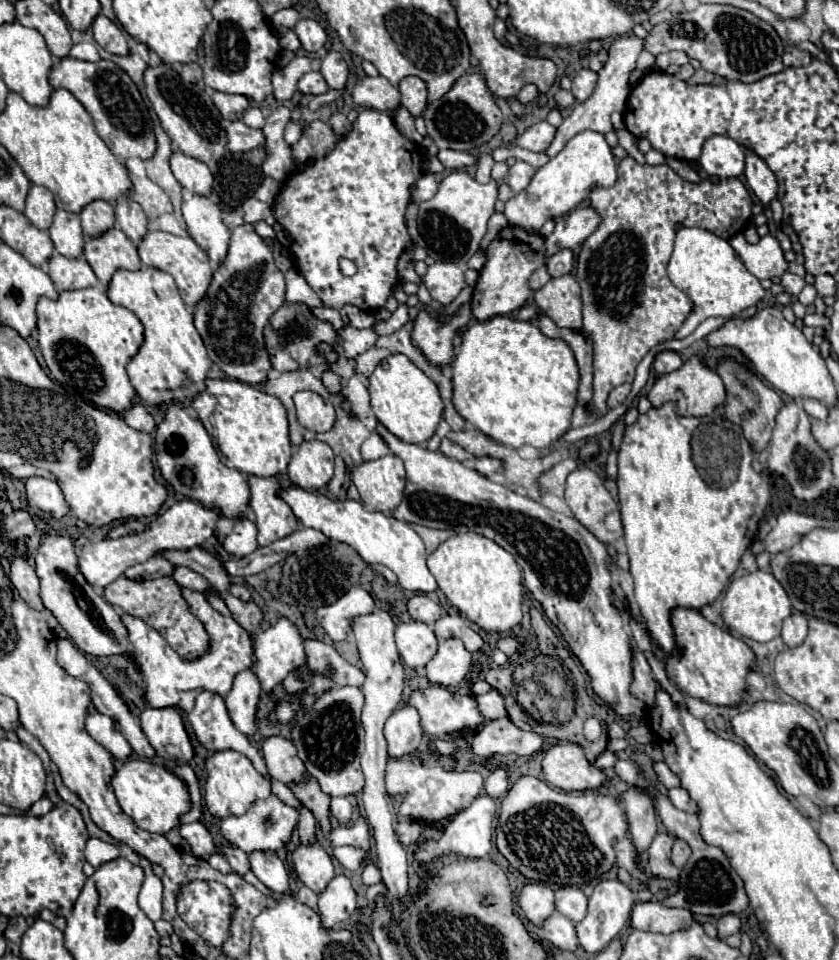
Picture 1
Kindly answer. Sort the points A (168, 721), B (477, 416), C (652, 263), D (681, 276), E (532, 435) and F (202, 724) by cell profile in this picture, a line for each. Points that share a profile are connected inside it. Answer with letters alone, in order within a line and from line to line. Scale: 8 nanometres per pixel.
A
B E
C
D
F

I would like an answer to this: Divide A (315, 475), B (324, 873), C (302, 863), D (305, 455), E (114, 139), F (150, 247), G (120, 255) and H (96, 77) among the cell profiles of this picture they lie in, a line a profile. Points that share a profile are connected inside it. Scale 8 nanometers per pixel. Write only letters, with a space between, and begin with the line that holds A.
A D
B C
E H
F
G

